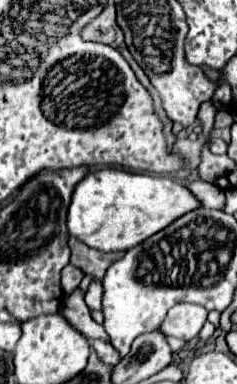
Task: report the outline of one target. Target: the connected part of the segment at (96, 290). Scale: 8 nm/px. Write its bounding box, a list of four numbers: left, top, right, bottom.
[84,280,102,310]

